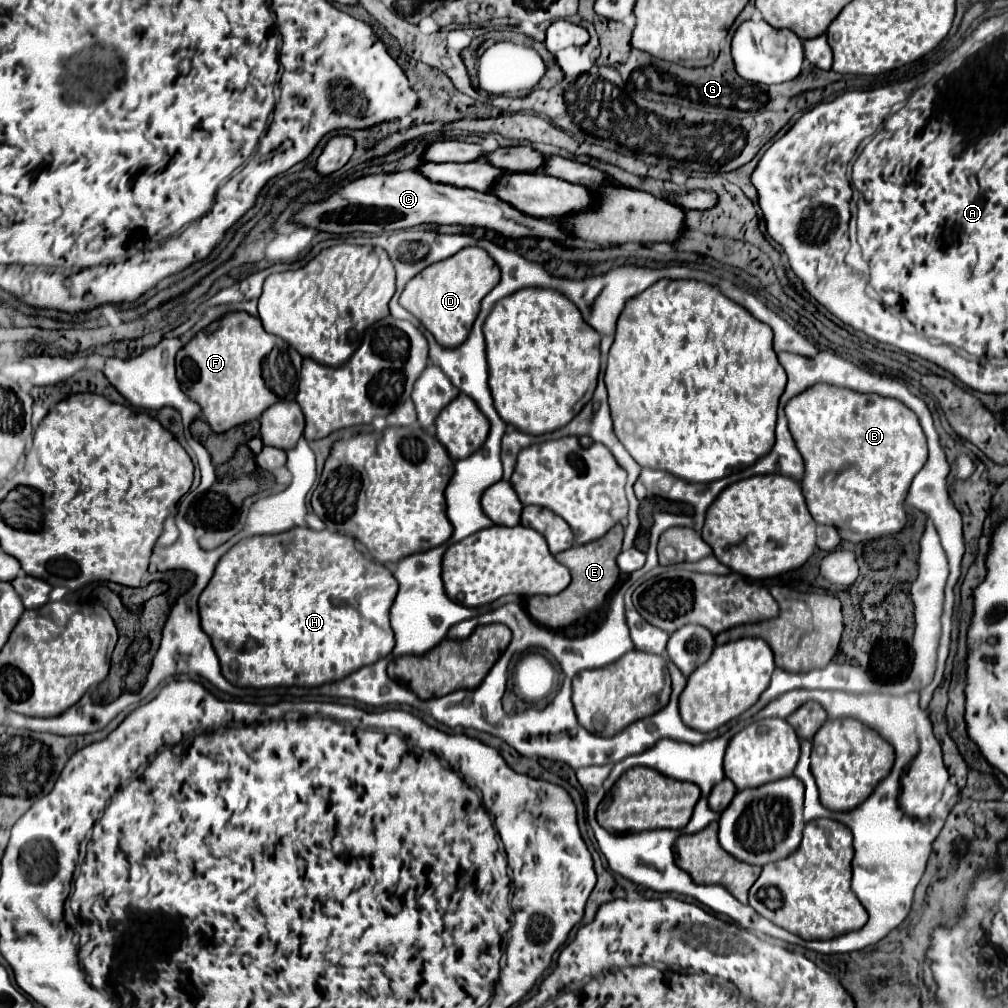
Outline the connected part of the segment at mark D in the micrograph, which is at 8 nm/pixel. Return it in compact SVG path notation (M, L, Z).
M468 246L442 262L426 266L418 276L414 276L402 290L400 304L432 332L440 346L456 348L468 338L480 312L482 298L498 284L498 280L500 268L488 252L478 246Z

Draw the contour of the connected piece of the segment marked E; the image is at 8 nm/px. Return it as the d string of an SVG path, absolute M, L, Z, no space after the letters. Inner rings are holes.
M616 524L614 528L610 528L610 532L606 532L606 536L592 540L584 546L572 546L572 548L560 552L556 556L556 560L570 570L570 574L572 574L570 586L556 596L532 596L532 598L528 598L528 602L526 602L528 614L538 624L554 630L554 628L562 628L562 626L572 624L588 610L600 608L604 604L608 592L614 588L618 574L620 574L620 570L616 566L616 556L620 554L620 548L622 548L622 536L624 536L622 524Z

